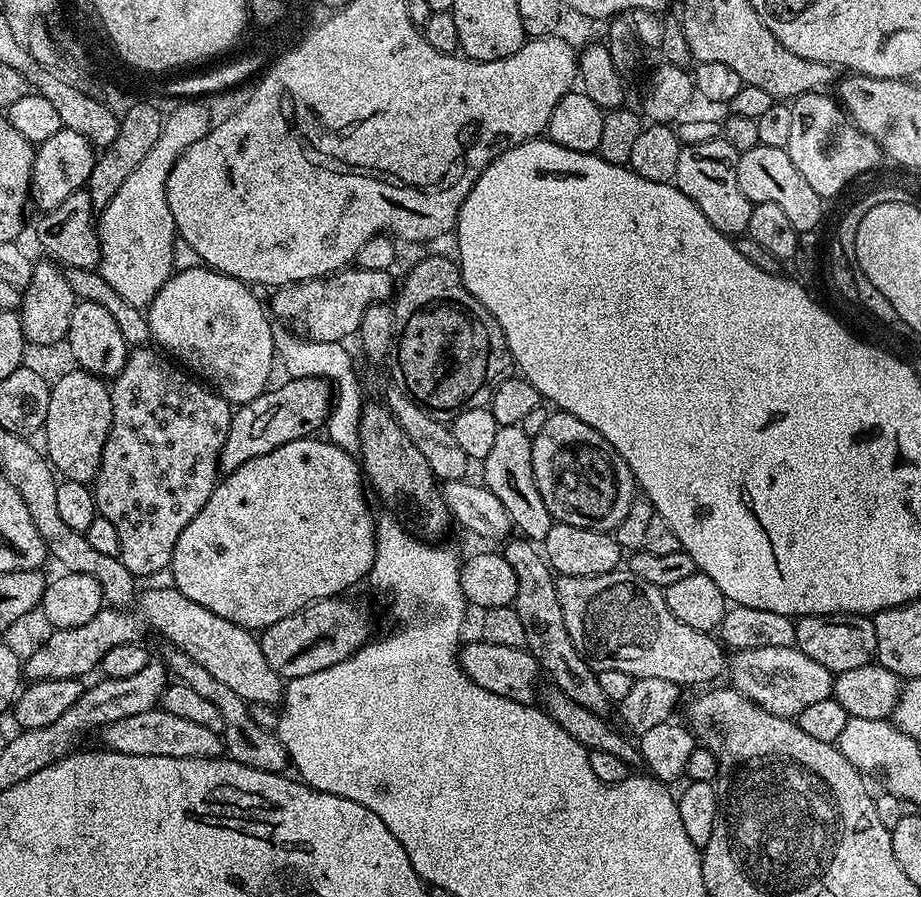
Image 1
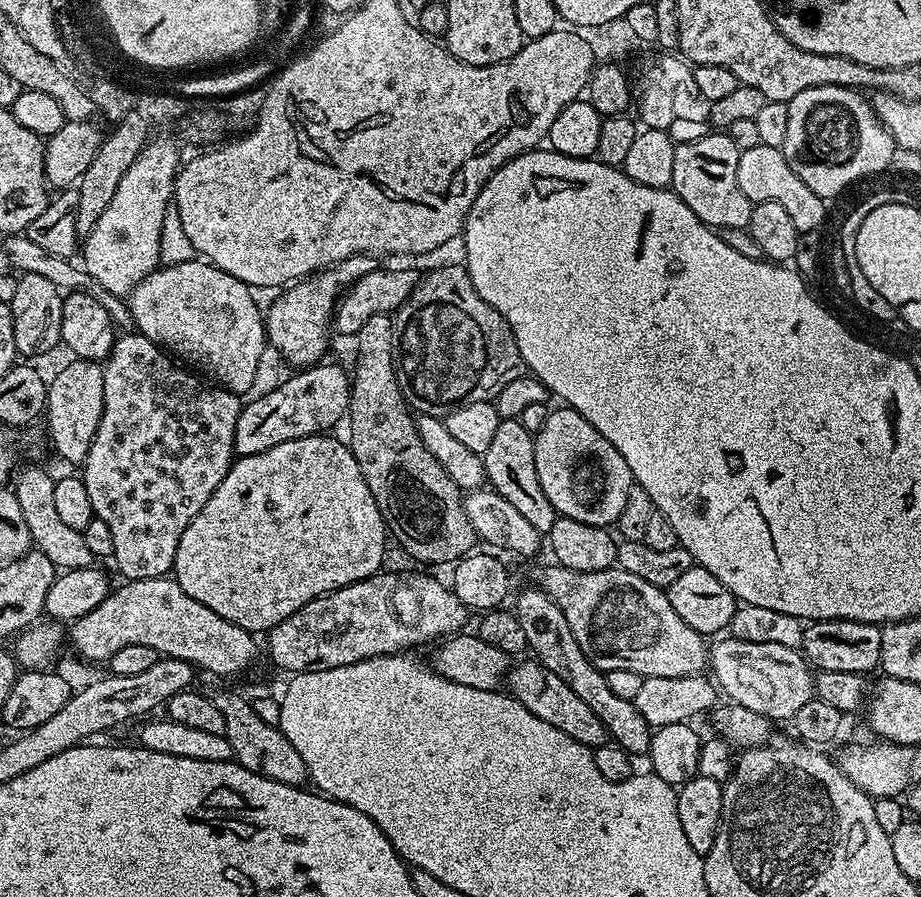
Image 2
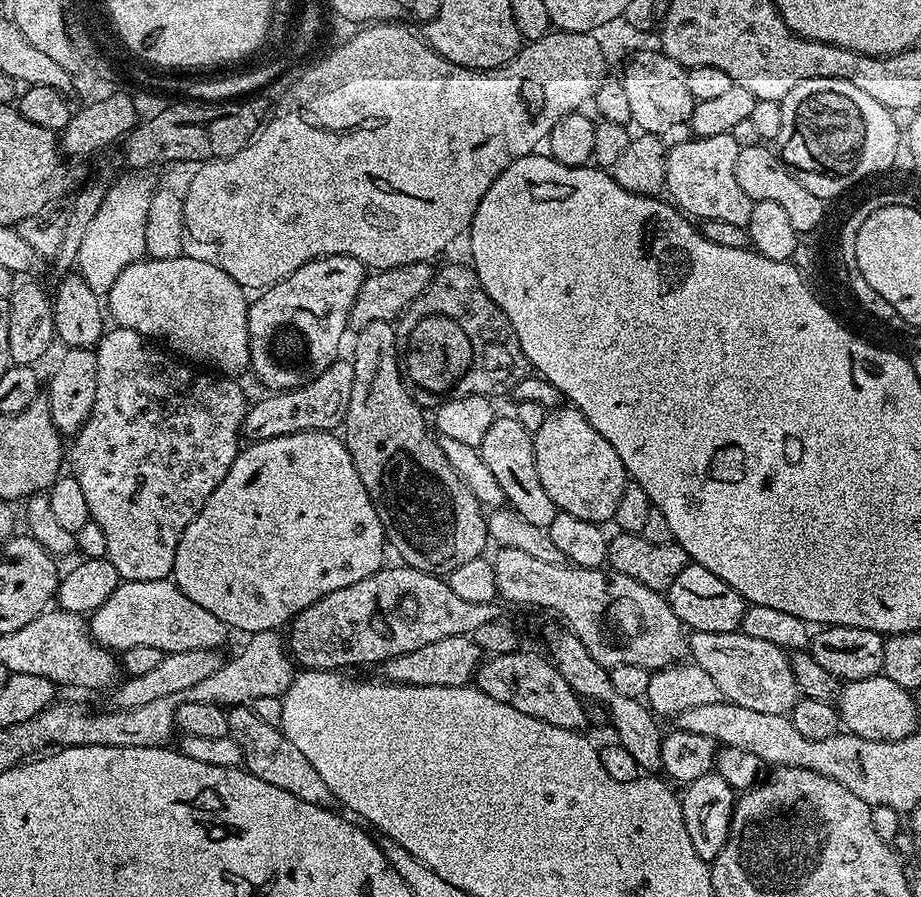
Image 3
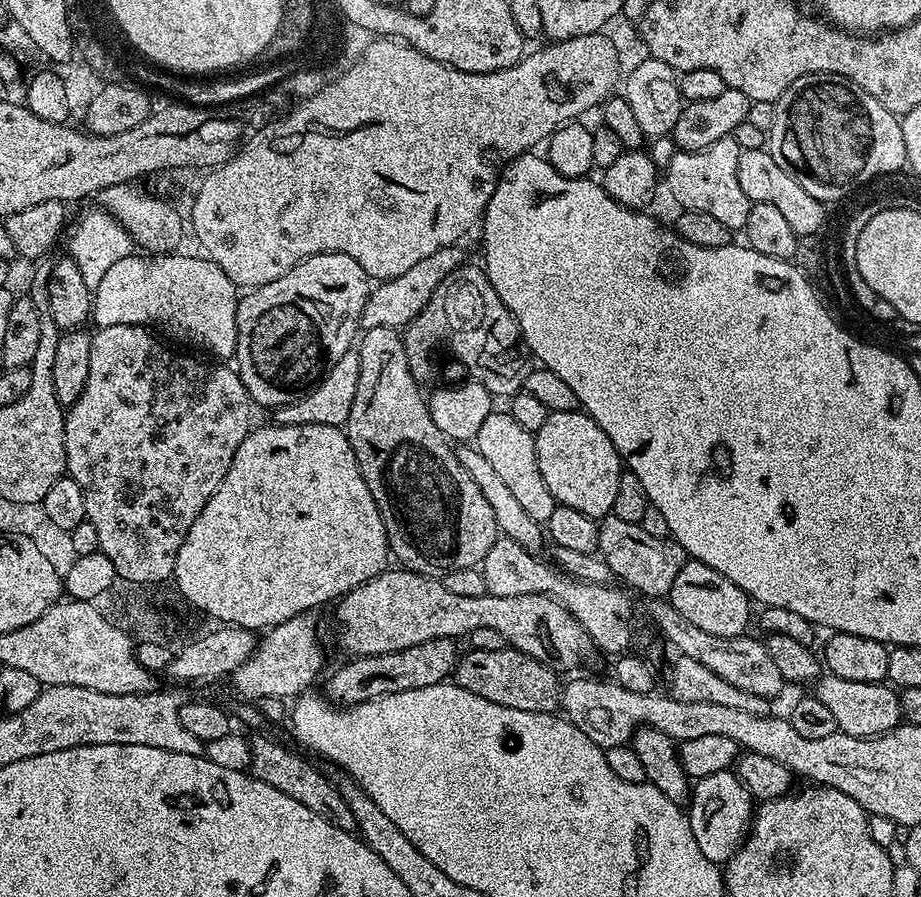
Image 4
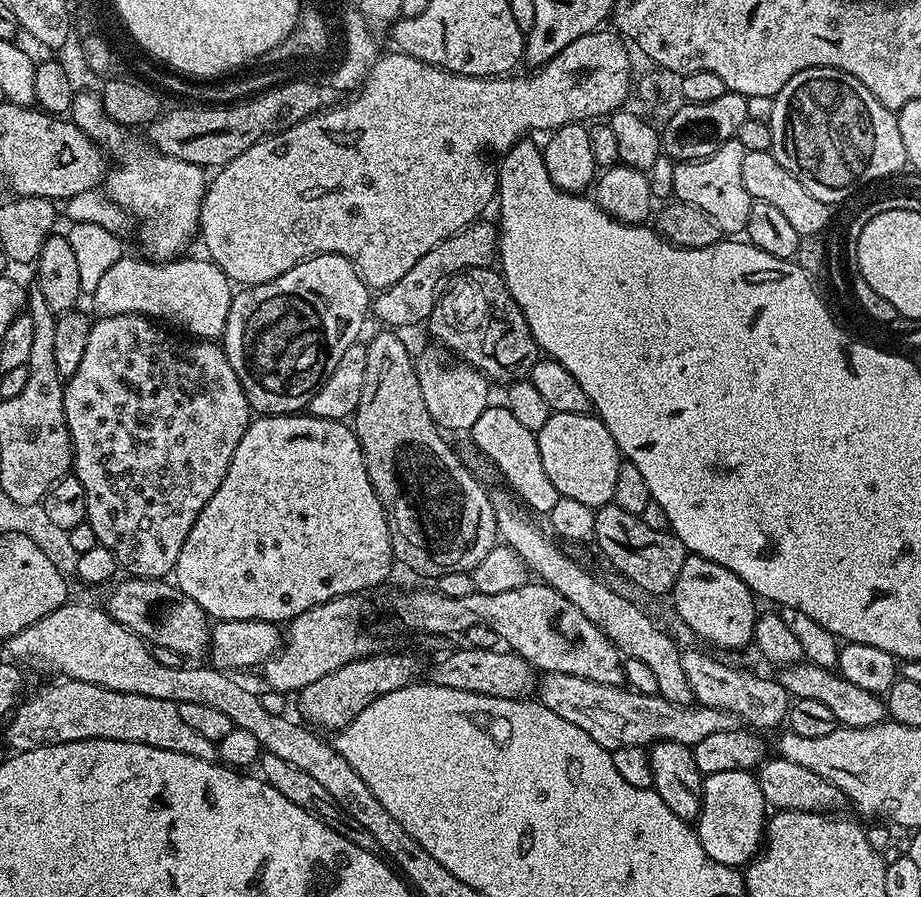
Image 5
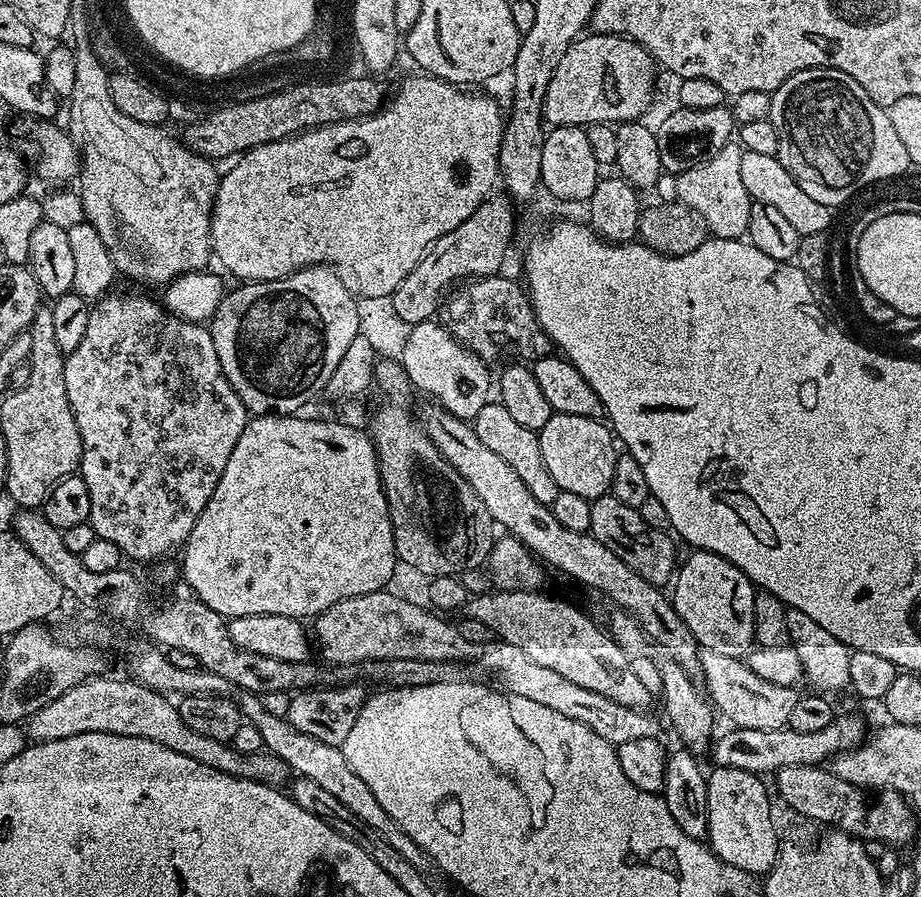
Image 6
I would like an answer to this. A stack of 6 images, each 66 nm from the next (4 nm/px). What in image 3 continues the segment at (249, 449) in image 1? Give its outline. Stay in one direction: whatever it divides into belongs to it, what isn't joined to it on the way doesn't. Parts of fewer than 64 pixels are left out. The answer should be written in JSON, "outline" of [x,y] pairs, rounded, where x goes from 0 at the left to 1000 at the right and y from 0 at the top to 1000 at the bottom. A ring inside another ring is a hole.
{"outline":[[[366,399],[350,417],[342,419],[327,433],[318,433],[312,437],[287,439],[282,447],[275,449],[267,463],[263,486],[266,492],[277,493],[289,488],[302,488],[320,482],[358,482],[368,478],[376,466],[376,453],[380,453],[380,434],[384,431],[384,408],[381,400]]]}

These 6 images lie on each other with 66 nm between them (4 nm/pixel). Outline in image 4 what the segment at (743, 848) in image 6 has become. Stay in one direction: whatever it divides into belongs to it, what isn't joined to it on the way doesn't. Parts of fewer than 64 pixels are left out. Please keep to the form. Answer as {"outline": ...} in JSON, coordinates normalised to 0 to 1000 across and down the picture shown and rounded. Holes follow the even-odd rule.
{"outline":[[[792,858],[771,863],[767,867],[755,871],[749,878],[749,895],[746,897],[745,904],[749,925],[754,925],[754,939],[758,939],[758,948],[762,948],[762,952],[767,952],[767,957],[771,957],[773,964],[785,965],[790,962],[793,955],[802,950],[803,942],[808,940],[819,909],[819,893],[803,866],[799,864],[798,860]]]}

